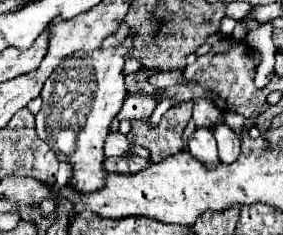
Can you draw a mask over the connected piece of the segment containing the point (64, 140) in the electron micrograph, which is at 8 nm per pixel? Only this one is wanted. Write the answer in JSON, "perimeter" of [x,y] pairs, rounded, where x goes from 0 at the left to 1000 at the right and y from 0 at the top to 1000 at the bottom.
{"perimeter":[[[452,157],[410,209],[339,209],[290,251],[269,251],[269,234],[254,234],[247,251],[226,251],[219,285],[205,285],[205,302],[191,302],[191,319],[155,353],[155,438],[141,481],[127,489],[127,557],[212,685],[254,702],[254,753],[233,787],[269,821],[304,830],[325,813],[353,813],[375,787],[360,626],[389,557],[389,523],[417,489],[452,404],[438,370],[431,285],[459,217],[466,157]]]}

